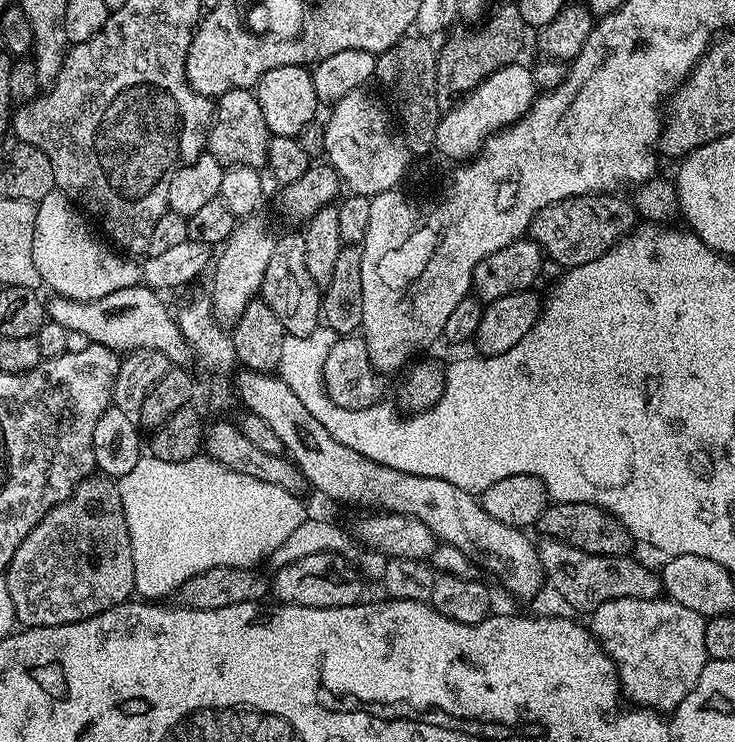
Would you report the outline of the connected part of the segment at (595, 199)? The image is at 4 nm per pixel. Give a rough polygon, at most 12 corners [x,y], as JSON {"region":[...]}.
{"region":[[616,194],[571,196],[527,235],[561,269],[594,262],[638,224]]}

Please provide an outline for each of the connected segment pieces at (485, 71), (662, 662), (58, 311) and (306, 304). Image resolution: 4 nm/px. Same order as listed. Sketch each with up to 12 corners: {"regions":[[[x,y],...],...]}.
{"regions":[[[514,2],[436,57],[441,109],[521,59],[526,25]],[[674,600],[599,604],[592,635],[629,705],[675,712],[708,620]],[[147,286],[97,300],[53,295],[46,312],[114,353],[149,348],[173,365],[192,350]],[[299,231],[277,239],[259,299],[289,336],[321,327]]]}

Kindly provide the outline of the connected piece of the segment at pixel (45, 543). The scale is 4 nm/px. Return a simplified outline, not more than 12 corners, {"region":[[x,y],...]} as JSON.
{"region":[[93,474],[22,538],[3,580],[24,628],[135,593],[117,481]]}

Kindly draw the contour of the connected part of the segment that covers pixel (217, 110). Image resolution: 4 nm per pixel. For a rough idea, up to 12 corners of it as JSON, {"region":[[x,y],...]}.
{"region":[[255,91],[215,101],[207,155],[263,169],[270,133]]}

